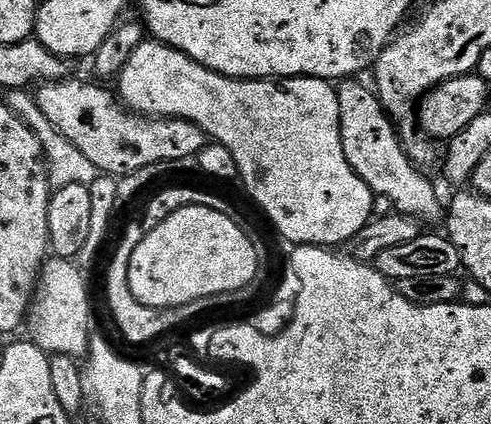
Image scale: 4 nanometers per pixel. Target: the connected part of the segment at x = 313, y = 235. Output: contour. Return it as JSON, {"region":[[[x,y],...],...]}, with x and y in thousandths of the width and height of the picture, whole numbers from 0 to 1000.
{"region":[[[293,97],[277,116],[277,125],[269,125],[261,153],[253,153],[253,163],[240,175],[236,224],[275,269],[326,281],[373,281],[399,292],[434,335],[456,342],[456,351],[464,351],[464,361],[473,361],[473,373],[481,380],[489,432],[501,439],[503,455],[525,476],[527,493],[550,514],[552,531],[591,571],[591,578],[629,578],[680,587],[690,580],[686,573],[711,575],[713,566],[725,559],[725,550],[733,550],[733,540],[741,540],[741,531],[754,524],[764,505],[766,462],[762,453],[749,436],[741,436],[741,427],[721,406],[717,389],[709,389],[709,370],[701,370],[701,342],[692,333],[692,238],[678,193],[609,182],[580,189],[578,203],[574,203],[564,193],[540,186],[468,186],[460,177],[440,172],[432,163],[391,144],[391,134],[350,116],[338,101]]]}

